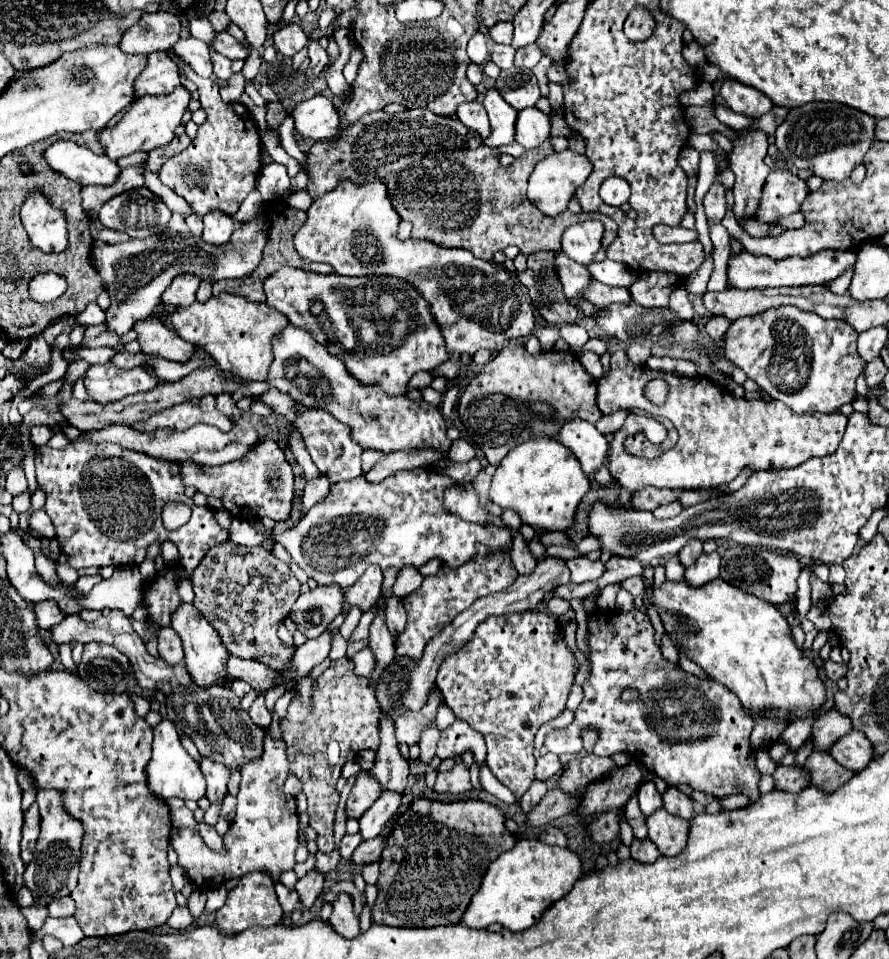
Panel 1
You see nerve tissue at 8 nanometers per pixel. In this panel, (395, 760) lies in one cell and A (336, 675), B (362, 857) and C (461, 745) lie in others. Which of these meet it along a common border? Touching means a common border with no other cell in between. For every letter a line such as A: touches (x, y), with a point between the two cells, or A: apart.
A: touches (378, 731)
B: apart
C: apart

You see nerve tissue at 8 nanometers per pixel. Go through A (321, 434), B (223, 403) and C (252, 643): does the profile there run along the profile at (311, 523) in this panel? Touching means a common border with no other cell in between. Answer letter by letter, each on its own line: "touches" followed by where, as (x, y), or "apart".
A: touches (347, 479)
B: apart
C: touches (284, 548)

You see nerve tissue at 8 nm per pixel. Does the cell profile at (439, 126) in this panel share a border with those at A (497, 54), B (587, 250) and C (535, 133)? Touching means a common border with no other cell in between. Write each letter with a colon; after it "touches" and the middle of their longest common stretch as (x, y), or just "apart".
A: apart
B: touches (564, 232)
C: touches (536, 147)

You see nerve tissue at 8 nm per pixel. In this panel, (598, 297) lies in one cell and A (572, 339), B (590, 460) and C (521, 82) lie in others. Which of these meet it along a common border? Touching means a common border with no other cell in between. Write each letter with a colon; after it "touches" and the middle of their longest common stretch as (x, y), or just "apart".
A: apart
B: apart
C: apart

